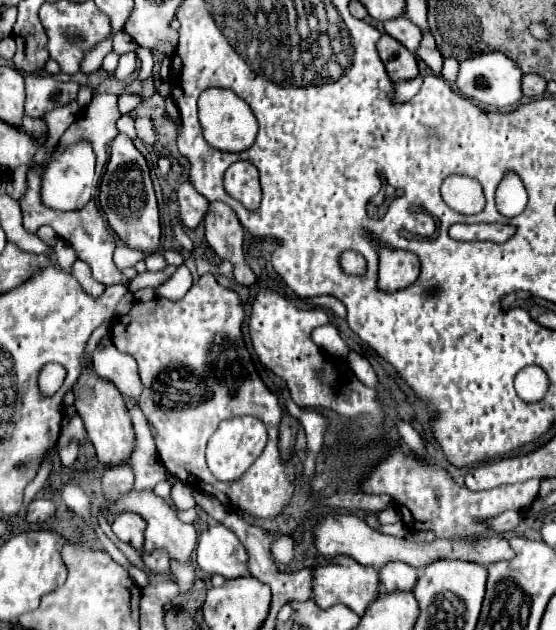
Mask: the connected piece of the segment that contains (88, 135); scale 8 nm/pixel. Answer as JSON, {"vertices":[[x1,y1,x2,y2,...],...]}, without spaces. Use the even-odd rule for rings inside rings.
{"vertices":[[96,92,90,106,76,118,76,122,62,134,60,146,76,144,80,140,88,140,96,154,98,168,108,160,108,146,116,138,116,120,120,112,116,108,116,96]]}

